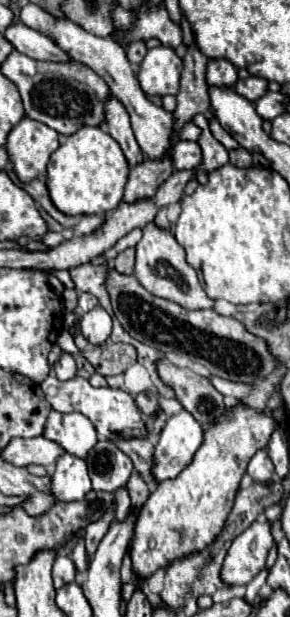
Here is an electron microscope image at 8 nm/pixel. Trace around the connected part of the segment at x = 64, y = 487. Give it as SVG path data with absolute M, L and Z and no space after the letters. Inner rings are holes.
M64 454L52 476L52 492L56 500L62 502L76 502L84 500L84 496L92 490L92 482L88 476L88 466L82 458L72 454Z

